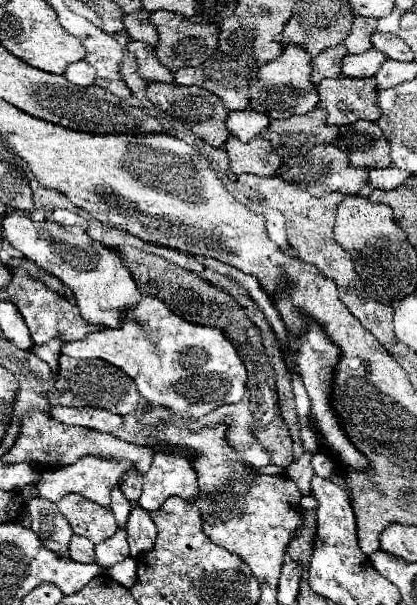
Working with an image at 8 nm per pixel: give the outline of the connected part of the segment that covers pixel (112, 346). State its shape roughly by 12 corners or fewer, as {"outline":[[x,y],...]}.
{"outline":[[144,295],[120,329],[64,343],[148,403],[200,419],[238,403],[246,367],[218,327]]}

